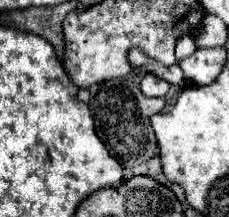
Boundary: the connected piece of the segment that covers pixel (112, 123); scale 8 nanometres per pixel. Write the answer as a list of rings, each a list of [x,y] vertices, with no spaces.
[[[116,78],[100,84],[92,84],[90,88],[90,110],[96,124],[96,134],[100,140],[118,156],[118,160],[126,168],[140,166],[142,162],[158,156],[158,144],[154,138],[154,130],[150,126],[150,116],[164,108],[162,98],[148,98],[138,90],[138,84],[130,78]]]

